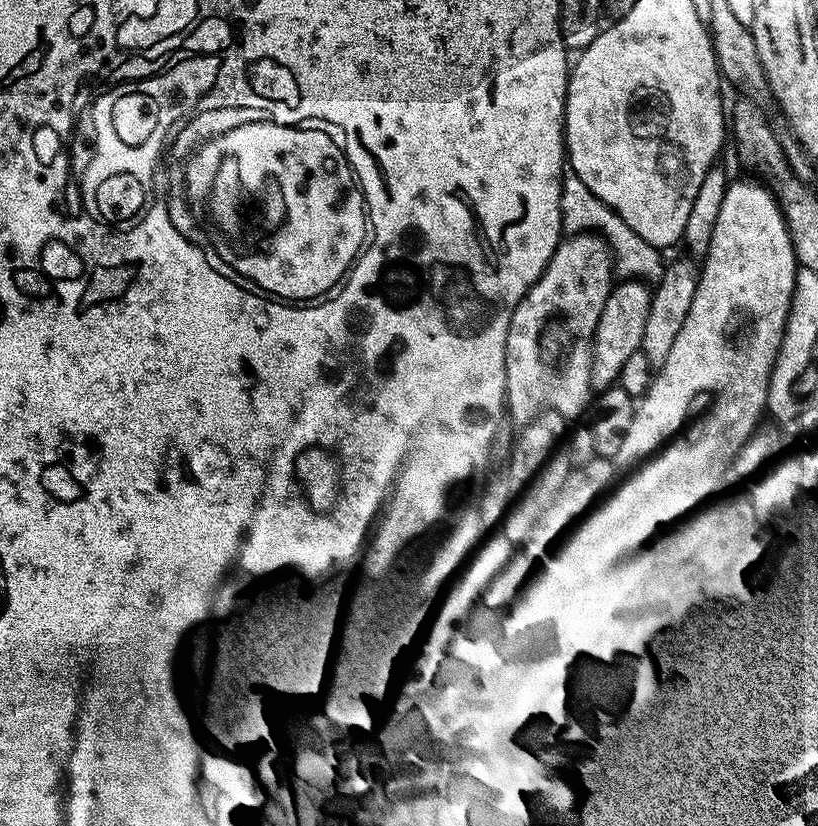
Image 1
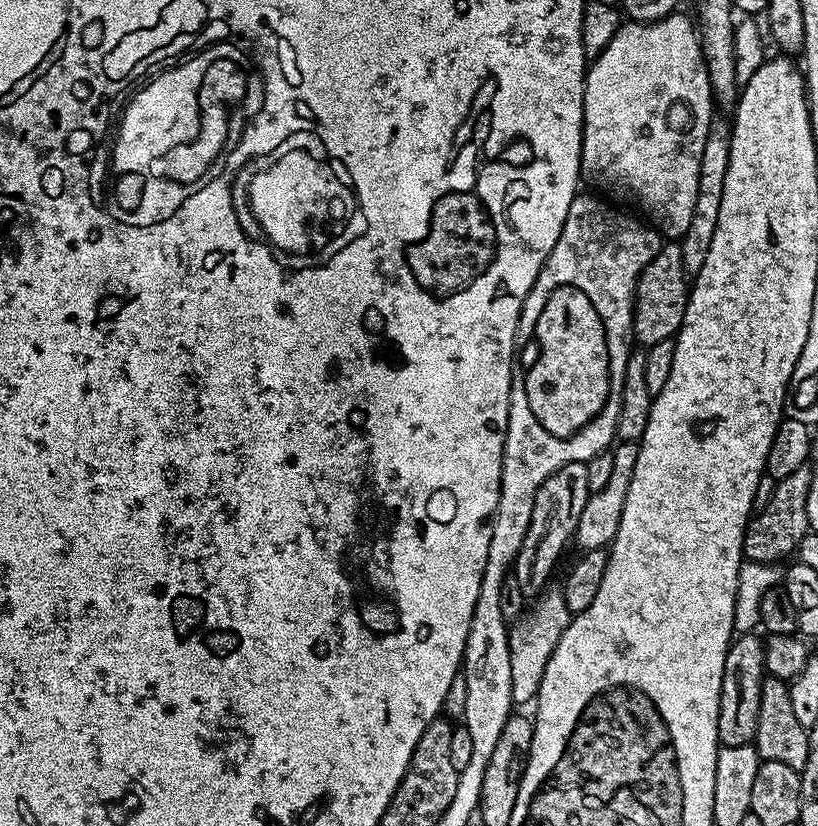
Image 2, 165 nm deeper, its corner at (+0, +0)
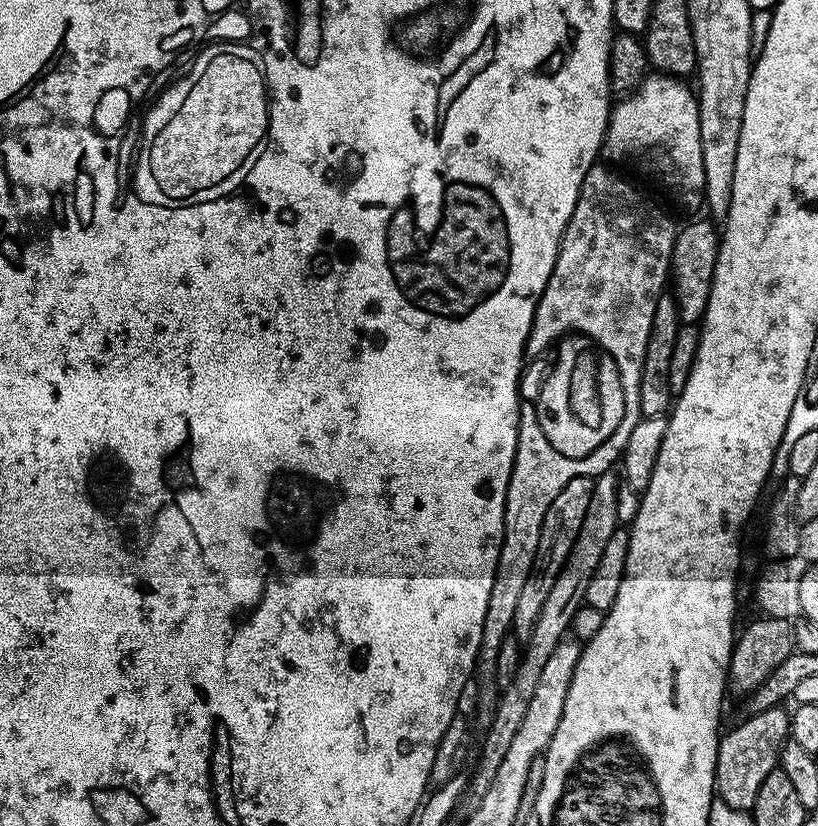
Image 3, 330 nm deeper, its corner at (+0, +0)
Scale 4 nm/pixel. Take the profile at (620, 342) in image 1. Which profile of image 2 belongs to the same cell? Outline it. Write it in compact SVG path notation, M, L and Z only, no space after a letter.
M661 243L658 254L642 270L636 279L634 297L634 340L640 346L651 346L663 340L672 340L682 326L686 314L690 274L684 269L679 243Z

